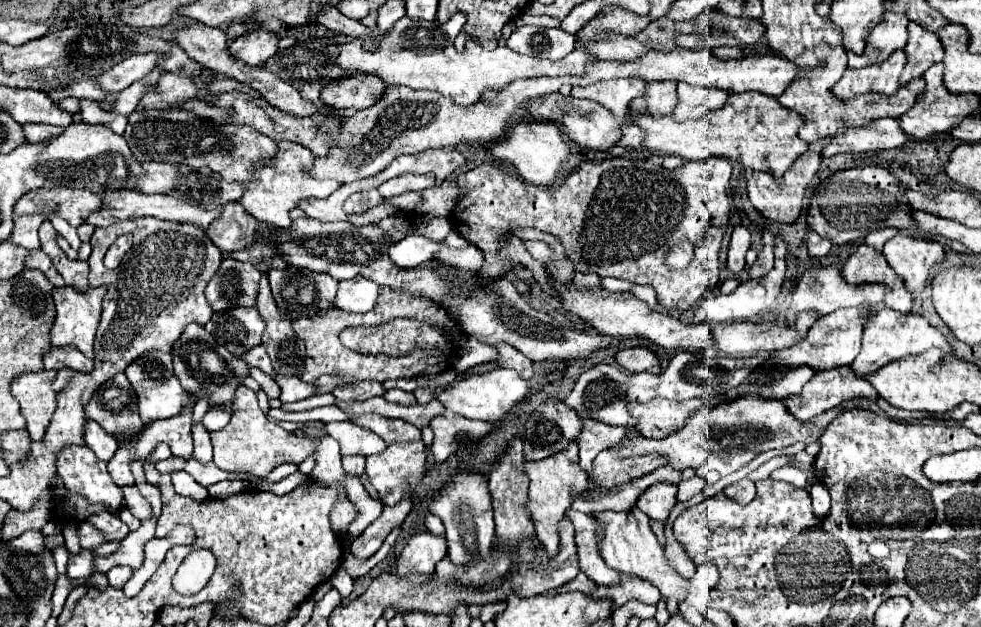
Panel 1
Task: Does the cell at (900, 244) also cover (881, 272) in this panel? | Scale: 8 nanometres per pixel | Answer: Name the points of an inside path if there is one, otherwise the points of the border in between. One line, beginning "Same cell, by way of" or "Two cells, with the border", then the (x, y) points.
Two cells, with the border (882, 250), (886, 262), (889, 263), (889, 265), (902, 277), (902, 280), (904, 281), (903, 288)

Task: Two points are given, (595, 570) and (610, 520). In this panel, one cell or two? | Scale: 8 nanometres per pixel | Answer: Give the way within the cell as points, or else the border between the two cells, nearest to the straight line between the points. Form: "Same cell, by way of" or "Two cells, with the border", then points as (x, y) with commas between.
Two cells, with the border (590, 516), (594, 524), (598, 525), (598, 546), (601, 557), (611, 569), (619, 572)

